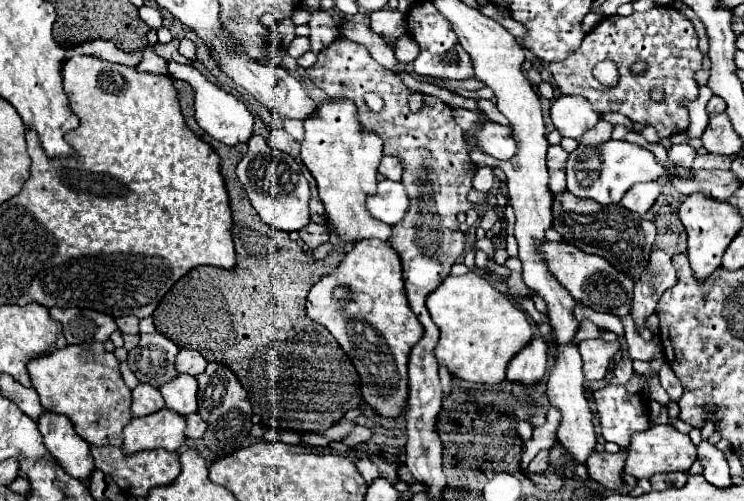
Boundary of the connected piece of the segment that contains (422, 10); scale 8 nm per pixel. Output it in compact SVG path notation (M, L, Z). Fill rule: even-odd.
M419 1L409 17L407 17L407 29L415 37L415 41L421 47L419 57L413 63L413 71L419 75L431 75L431 77L441 77L441 79L469 79L473 77L473 63L467 51L459 45L457 35L453 33L451 25L447 23L445 17L435 11L435 7L429 1Z

